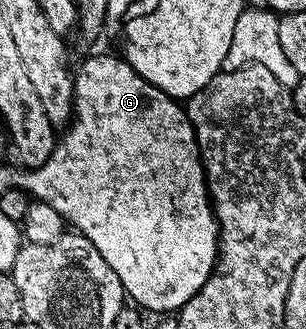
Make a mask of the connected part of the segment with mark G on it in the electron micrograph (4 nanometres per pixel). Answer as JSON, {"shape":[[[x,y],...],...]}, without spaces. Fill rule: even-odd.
{"shape":[[[117,54],[114,55],[94,55],[91,59],[86,59],[82,64],[79,65],[77,69],[73,72],[73,81],[74,81],[74,100],[73,100],[73,116],[72,122],[65,128],[64,133],[66,136],[59,138],[54,144],[54,152],[48,157],[48,161],[44,161],[44,165],[39,167],[29,168],[28,174],[26,174],[27,182],[27,196],[33,197],[35,200],[40,202],[46,202],[48,205],[52,206],[53,209],[56,209],[56,212],[68,221],[69,226],[73,228],[75,232],[79,235],[83,235],[88,241],[93,243],[104,245],[104,254],[107,259],[109,259],[112,264],[112,273],[116,273],[116,277],[120,277],[122,282],[122,290],[127,296],[130,295],[135,304],[139,308],[145,309],[147,312],[150,311],[166,311],[162,313],[174,313],[177,312],[180,308],[186,304],[187,301],[195,295],[197,291],[201,289],[204,285],[204,281],[208,281],[208,277],[214,272],[214,264],[218,261],[218,223],[214,220],[214,208],[210,201],[210,193],[206,189],[206,170],[202,167],[202,157],[198,153],[198,142],[194,136],[194,126],[190,124],[190,118],[186,115],[186,108],[183,106],[179,100],[174,99],[171,95],[165,95],[160,89],[156,89],[156,85],[152,85],[148,81],[144,81],[144,77],[140,77],[140,73],[136,73],[136,69],[132,69],[132,65],[128,65],[126,60],[119,57]],[[162,211],[174,211],[174,219],[166,219],[166,215]]]}

